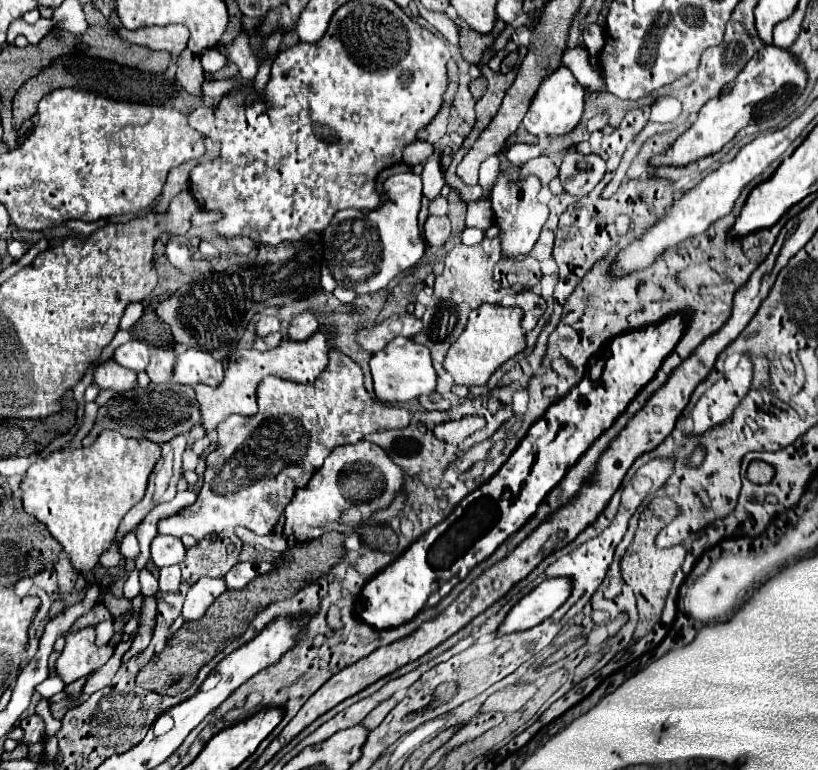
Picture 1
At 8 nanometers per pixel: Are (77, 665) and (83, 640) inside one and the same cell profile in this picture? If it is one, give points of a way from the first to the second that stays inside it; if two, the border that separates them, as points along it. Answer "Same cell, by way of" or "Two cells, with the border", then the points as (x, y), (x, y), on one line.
Same cell, by way of (73, 651)

